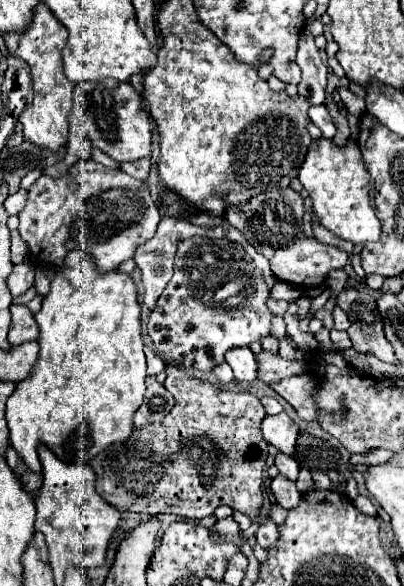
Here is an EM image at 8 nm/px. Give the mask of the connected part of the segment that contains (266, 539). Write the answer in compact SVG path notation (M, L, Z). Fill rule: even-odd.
M267 519L257 529L257 535L255 537L257 537L257 543L263 549L271 549L271 547L275 547L275 541L279 541L279 529L277 529L277 525L271 519Z

